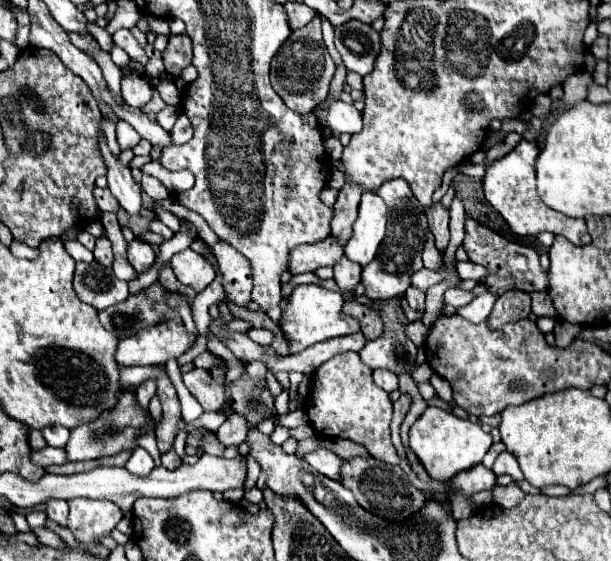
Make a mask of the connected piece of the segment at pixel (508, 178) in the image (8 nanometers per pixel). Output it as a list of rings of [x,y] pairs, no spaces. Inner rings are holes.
[[[522,139],[506,157],[496,159],[486,167],[486,175],[482,179],[484,183],[484,195],[486,201],[506,219],[510,229],[516,235],[538,235],[542,231],[550,231],[554,235],[568,237],[574,245],[586,245],[590,243],[590,235],[586,233],[584,219],[570,219],[562,213],[552,211],[536,193],[536,157],[538,157],[538,145],[536,141]]]

